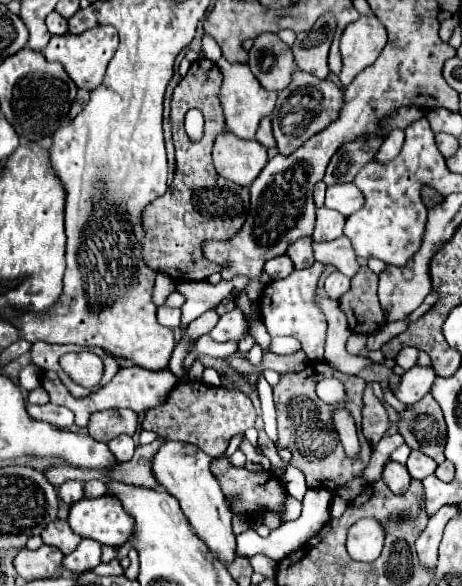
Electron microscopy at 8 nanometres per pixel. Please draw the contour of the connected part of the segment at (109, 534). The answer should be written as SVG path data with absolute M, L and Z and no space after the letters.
M110 494L82 498L70 508L68 522L82 538L114 548L128 542L134 530L134 518L124 510L122 502Z

